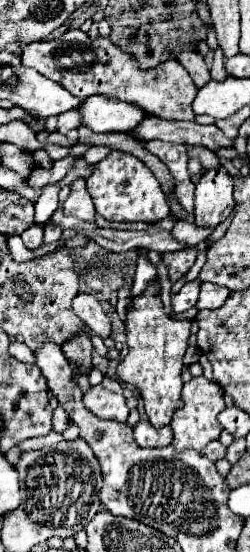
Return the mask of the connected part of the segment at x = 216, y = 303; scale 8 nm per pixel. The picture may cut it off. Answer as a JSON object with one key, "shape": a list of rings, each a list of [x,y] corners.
{"shape":[[[202,282],[200,284],[200,296],[198,296],[198,302],[196,302],[196,308],[198,310],[214,310],[214,308],[220,308],[224,304],[224,300],[228,298],[230,290],[224,288],[224,286],[216,286],[216,284],[210,284],[210,282]]]}

